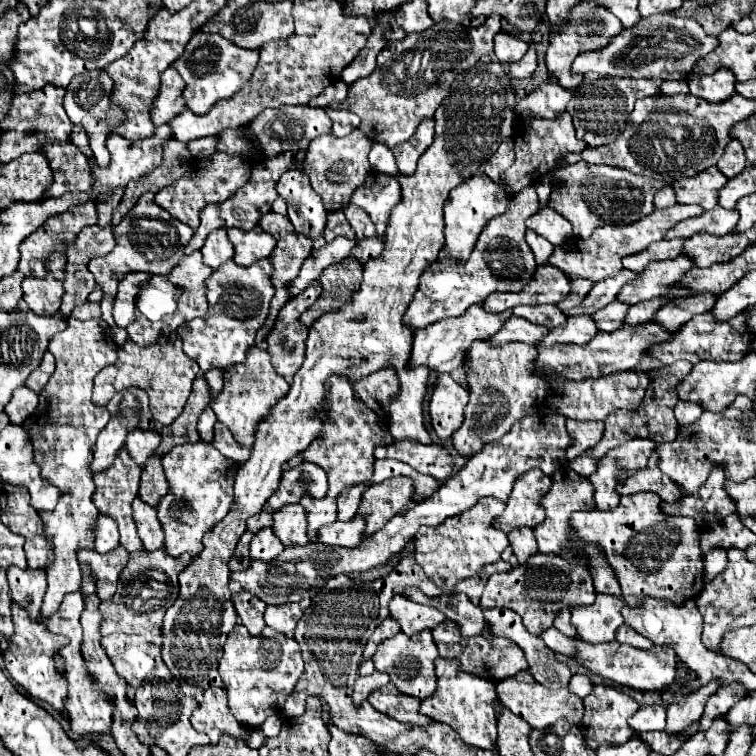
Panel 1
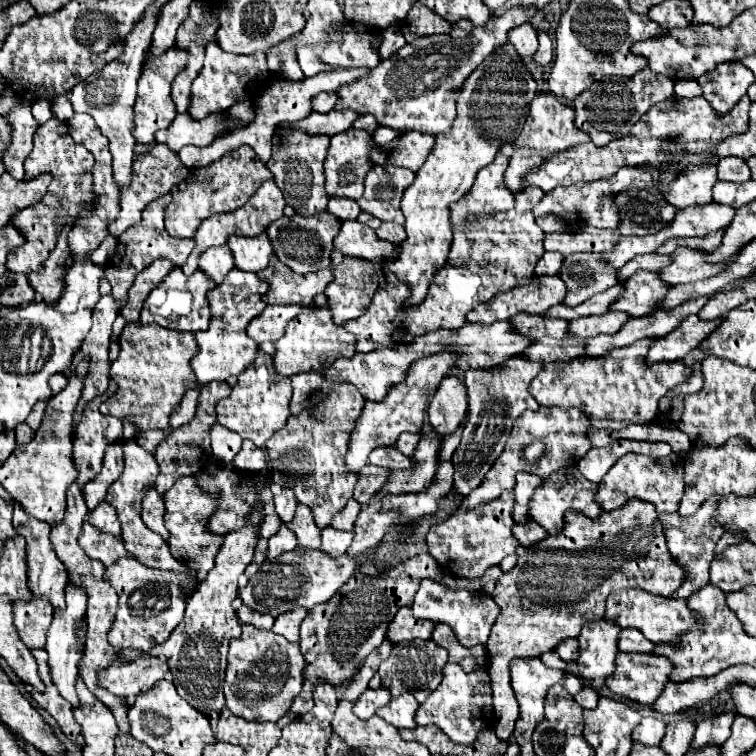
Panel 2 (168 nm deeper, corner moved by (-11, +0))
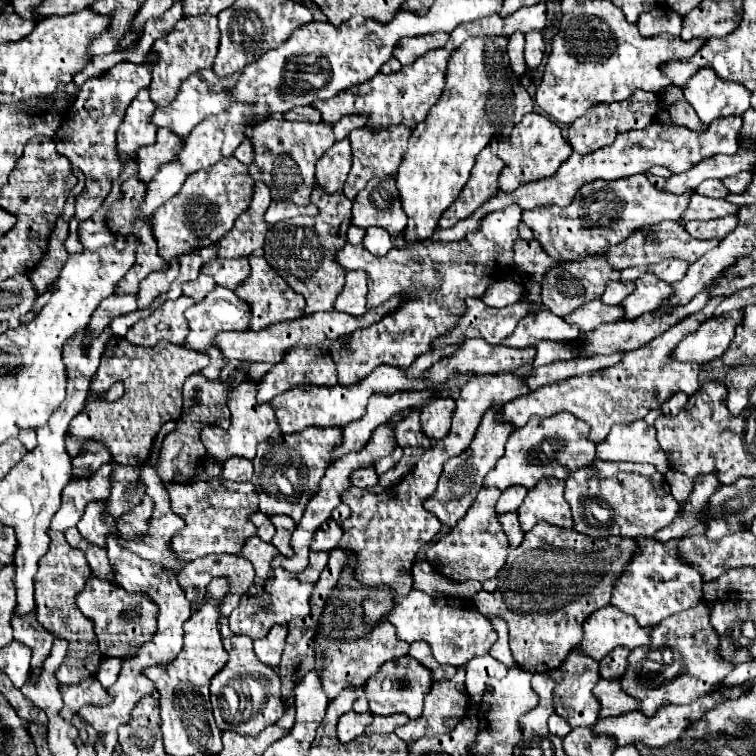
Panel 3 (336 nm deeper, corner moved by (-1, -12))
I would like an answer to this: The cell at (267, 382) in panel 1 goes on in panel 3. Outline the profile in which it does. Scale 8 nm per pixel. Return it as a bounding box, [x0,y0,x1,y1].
[202,382,280,464]

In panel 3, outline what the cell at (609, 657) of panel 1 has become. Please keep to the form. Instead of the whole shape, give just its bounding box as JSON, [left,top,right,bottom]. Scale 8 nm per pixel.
[598,680,636,718]

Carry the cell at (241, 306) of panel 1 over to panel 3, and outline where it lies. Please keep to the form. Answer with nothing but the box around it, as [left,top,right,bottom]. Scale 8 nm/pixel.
[184,286,250,380]

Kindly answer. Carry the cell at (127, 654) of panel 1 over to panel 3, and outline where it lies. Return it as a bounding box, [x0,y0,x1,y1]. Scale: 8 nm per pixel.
[58,676,112,720]

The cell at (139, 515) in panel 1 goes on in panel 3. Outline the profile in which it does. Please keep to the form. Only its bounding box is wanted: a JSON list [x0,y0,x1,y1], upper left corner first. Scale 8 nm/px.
[118,494,154,538]

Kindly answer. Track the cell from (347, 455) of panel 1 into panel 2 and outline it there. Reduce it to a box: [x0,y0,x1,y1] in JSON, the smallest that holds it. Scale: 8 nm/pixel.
[266,382,364,528]

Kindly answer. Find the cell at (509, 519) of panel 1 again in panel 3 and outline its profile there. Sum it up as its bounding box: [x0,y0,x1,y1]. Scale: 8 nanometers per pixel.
[496,486,528,514]

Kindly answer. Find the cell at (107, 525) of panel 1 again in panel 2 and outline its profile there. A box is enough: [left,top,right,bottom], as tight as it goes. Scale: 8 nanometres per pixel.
[88,502,122,536]

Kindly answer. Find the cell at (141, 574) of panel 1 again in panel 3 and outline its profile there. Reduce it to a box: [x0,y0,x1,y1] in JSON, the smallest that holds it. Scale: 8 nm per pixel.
[76,574,158,660]

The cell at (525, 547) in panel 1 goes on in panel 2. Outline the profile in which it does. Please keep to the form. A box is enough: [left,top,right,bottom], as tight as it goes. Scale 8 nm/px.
[512,520,548,548]

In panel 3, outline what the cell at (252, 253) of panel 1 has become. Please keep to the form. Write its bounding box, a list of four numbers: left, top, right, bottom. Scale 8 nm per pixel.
[200,258,250,290]

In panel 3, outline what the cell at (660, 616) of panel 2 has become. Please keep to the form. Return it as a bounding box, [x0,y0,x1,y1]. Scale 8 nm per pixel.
[580,606,652,662]

